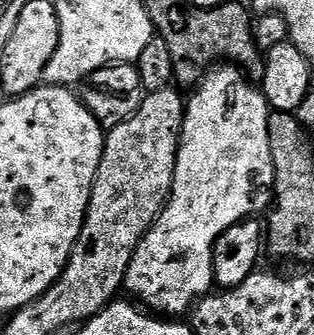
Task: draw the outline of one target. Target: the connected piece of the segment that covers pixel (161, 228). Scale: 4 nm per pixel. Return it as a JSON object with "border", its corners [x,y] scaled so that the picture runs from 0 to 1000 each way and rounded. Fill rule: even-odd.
{"border":[[[694,197],[659,212],[615,278],[621,287],[602,290],[580,403],[567,412],[567,469],[541,594],[529,600],[500,663],[439,725],[401,809],[398,869],[414,869],[411,881],[443,910],[516,949],[567,949],[576,931],[602,934],[621,904],[672,869],[682,848],[675,746],[701,699],[768,657],[844,636],[873,591],[873,487],[854,400],[866,325],[831,272],[771,230],[768,209],[758,197]]]}

